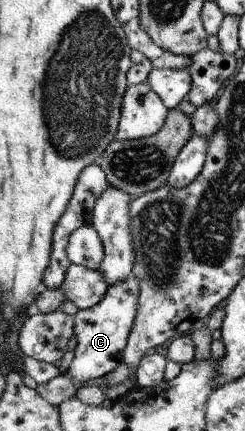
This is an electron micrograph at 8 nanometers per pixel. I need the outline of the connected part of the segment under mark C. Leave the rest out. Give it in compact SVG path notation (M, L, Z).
M133 272L127 280L108 286L106 295L98 305L76 312L73 334L76 335L77 346L65 373L74 385L106 376L123 363L127 340L138 315L140 288L140 279Z

